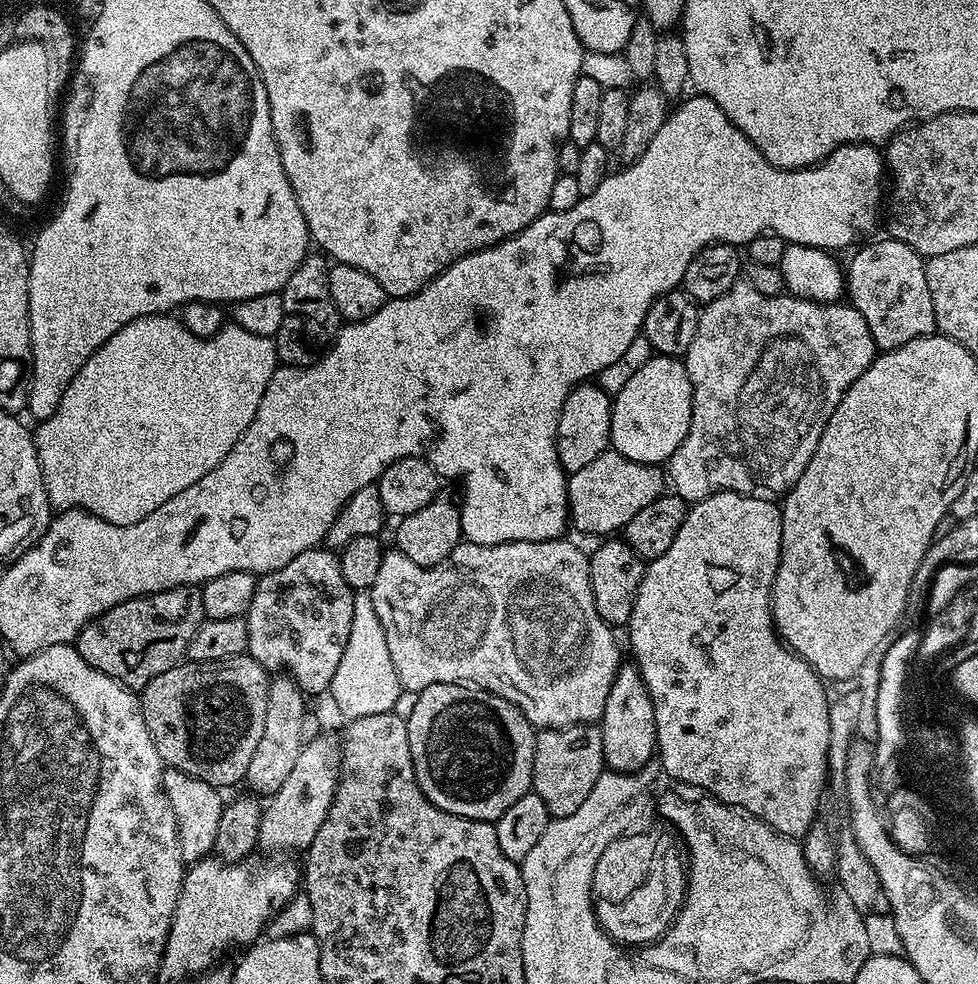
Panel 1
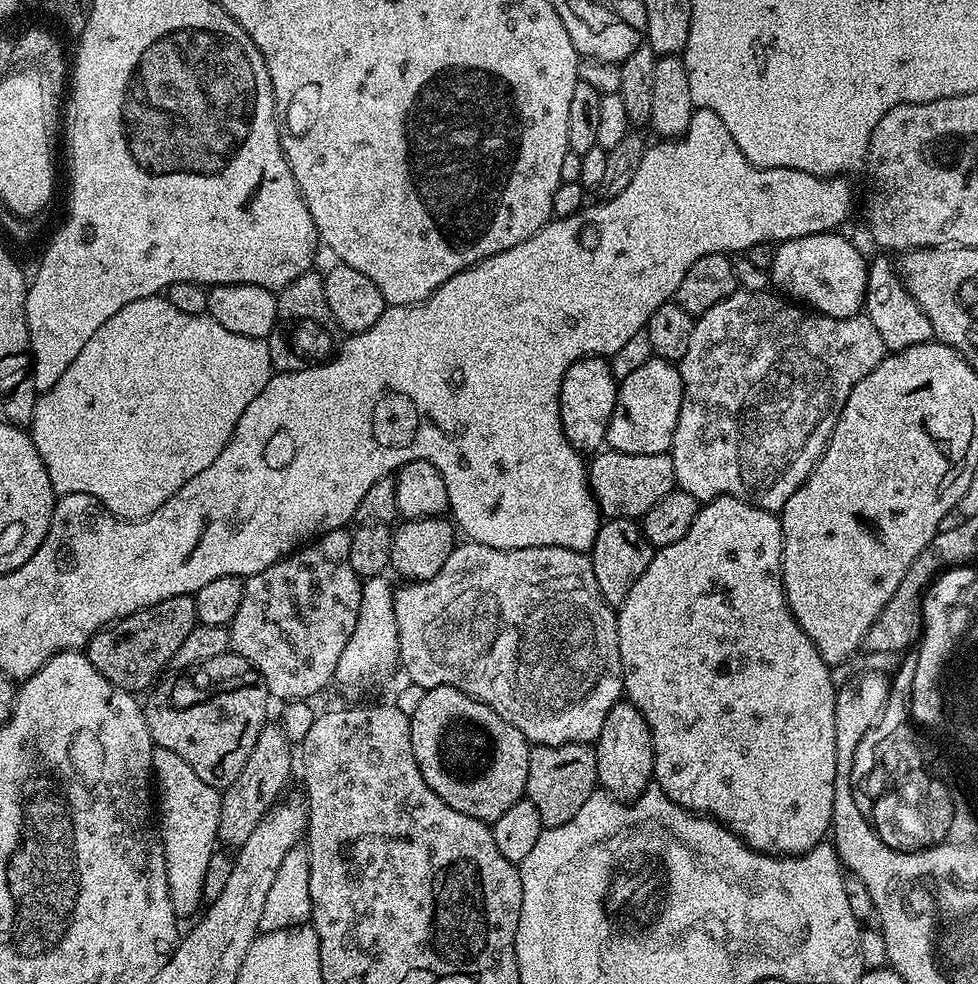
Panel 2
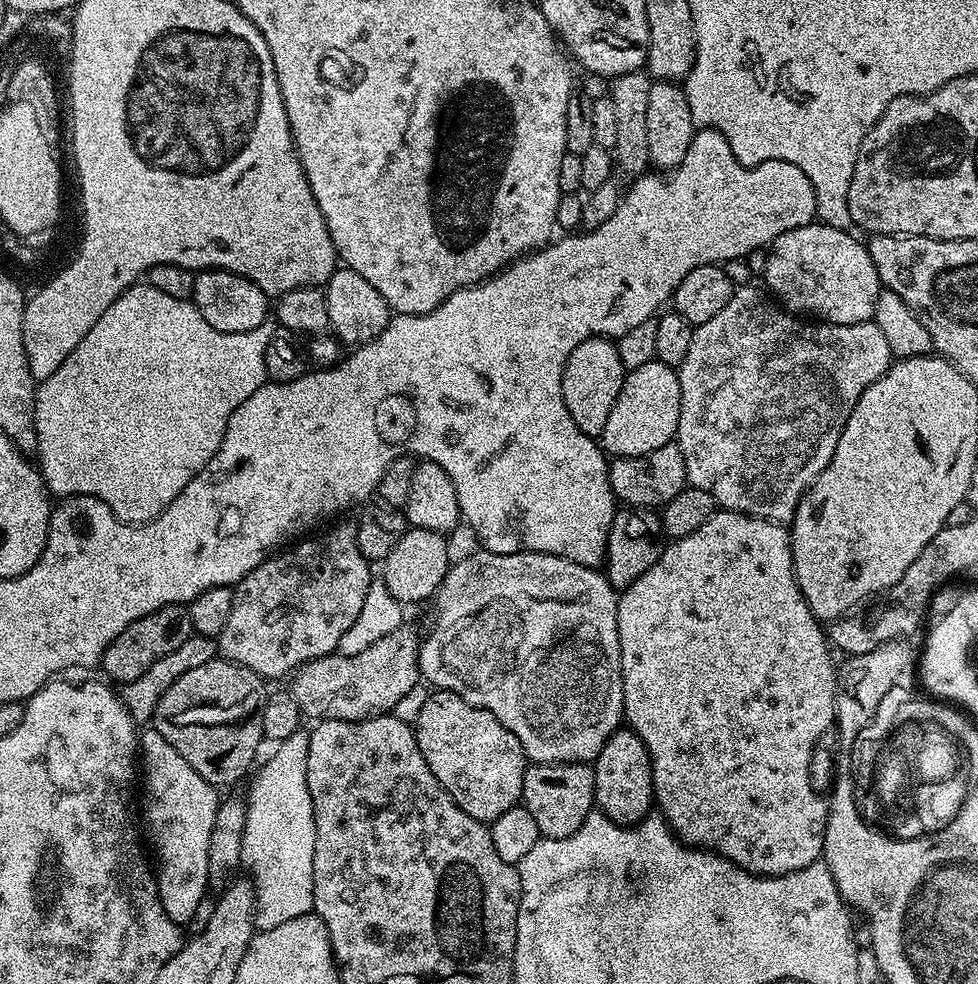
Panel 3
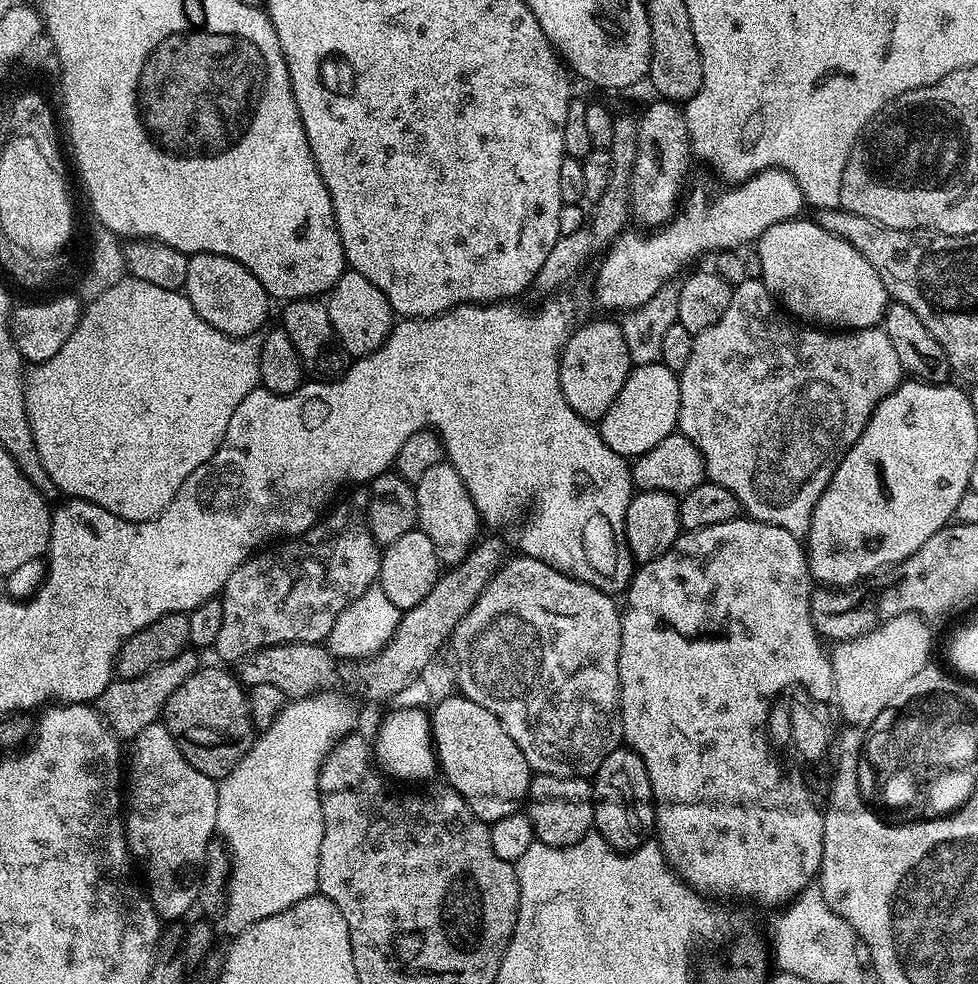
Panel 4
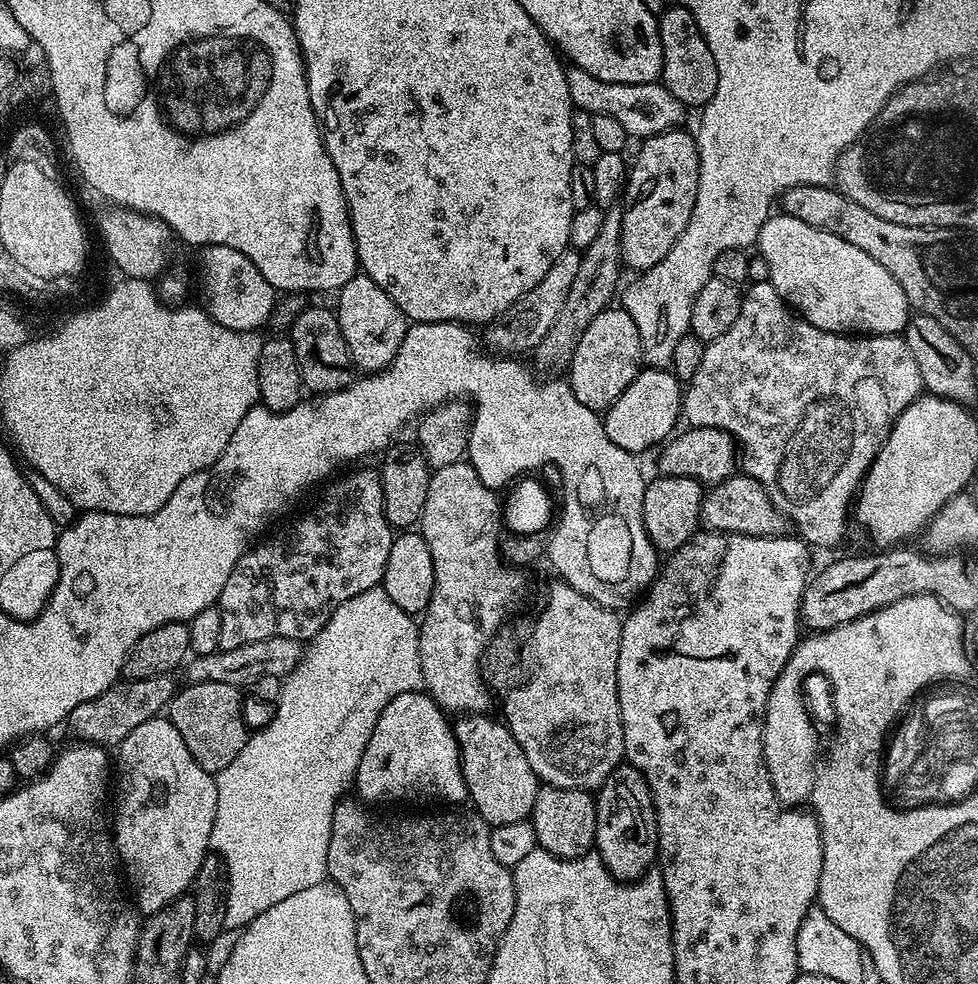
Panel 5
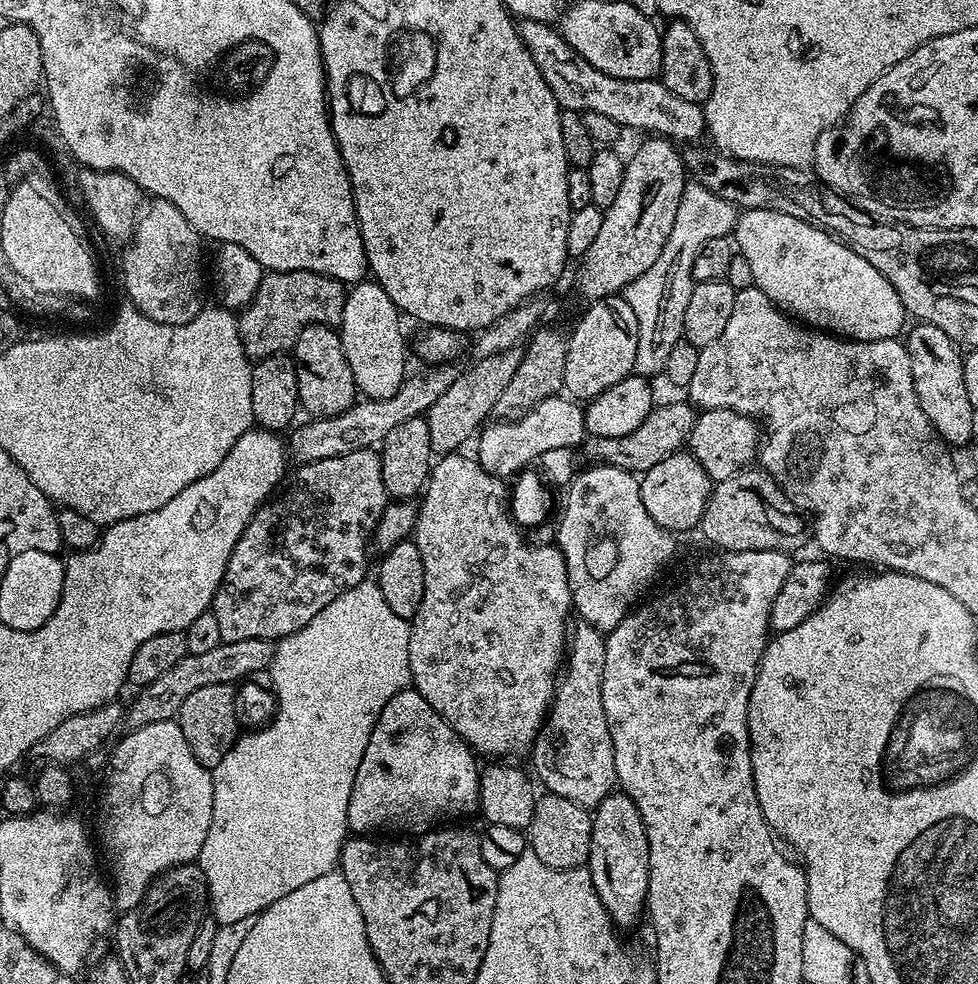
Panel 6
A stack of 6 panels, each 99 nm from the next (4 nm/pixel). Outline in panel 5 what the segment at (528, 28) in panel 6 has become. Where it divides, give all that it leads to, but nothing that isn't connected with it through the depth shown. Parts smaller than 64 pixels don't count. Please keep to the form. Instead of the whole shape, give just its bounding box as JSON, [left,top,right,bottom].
[566,66,684,140]

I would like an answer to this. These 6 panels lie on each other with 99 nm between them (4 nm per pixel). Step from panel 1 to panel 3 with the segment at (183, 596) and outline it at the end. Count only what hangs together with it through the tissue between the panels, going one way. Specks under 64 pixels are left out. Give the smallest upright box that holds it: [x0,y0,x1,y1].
[102,604,194,686]

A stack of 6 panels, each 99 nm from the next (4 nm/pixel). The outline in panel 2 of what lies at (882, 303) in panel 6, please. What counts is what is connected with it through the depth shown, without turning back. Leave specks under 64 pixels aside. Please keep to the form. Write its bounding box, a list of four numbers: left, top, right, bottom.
[770,231,869,318]

